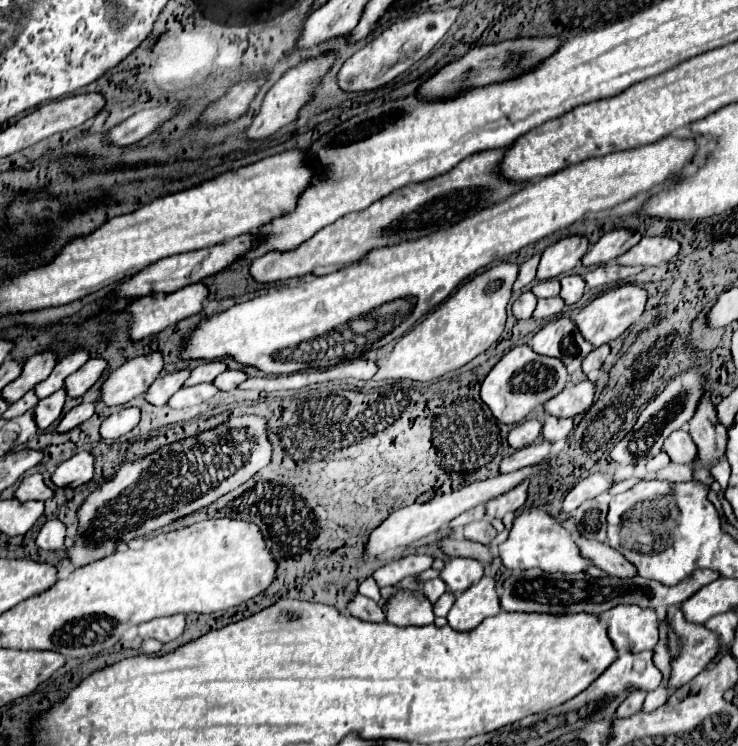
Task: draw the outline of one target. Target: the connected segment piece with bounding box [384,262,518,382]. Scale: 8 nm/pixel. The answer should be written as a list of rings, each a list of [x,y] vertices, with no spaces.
[[[502,262],[460,286],[434,312],[424,316],[394,346],[386,360],[384,376],[428,382],[446,372],[458,370],[478,354],[486,352],[500,338],[506,324],[506,306],[512,296],[512,284],[518,276],[518,264]]]

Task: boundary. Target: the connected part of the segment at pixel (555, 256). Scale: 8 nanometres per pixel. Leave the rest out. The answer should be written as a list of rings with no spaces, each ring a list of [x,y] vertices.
[[[566,236],[558,240],[556,244],[548,246],[542,254],[540,266],[538,266],[538,280],[556,278],[568,270],[572,270],[582,256],[588,250],[588,238],[586,236]]]

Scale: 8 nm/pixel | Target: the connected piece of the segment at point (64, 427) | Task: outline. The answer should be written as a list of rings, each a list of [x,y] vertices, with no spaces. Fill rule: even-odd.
[[[94,400],[94,402],[82,402],[82,404],[74,406],[68,414],[64,414],[64,418],[60,420],[60,424],[58,424],[56,430],[58,432],[68,432],[68,430],[80,426],[84,420],[88,420],[94,414],[96,406],[98,406],[98,400]]]

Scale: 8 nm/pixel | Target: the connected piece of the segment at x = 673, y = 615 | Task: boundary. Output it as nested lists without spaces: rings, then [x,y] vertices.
[[[679,605],[668,608],[666,619],[678,638],[684,640],[684,652],[680,652],[680,660],[672,662],[672,676],[668,682],[672,690],[678,690],[722,652],[722,642],[720,636],[706,626],[687,622]]]

